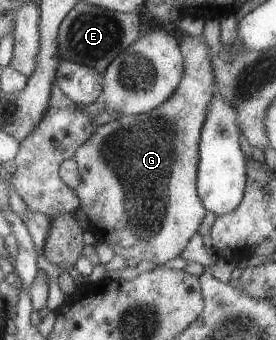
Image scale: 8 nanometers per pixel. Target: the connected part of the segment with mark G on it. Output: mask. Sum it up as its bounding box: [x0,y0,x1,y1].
[73,34,212,265]

